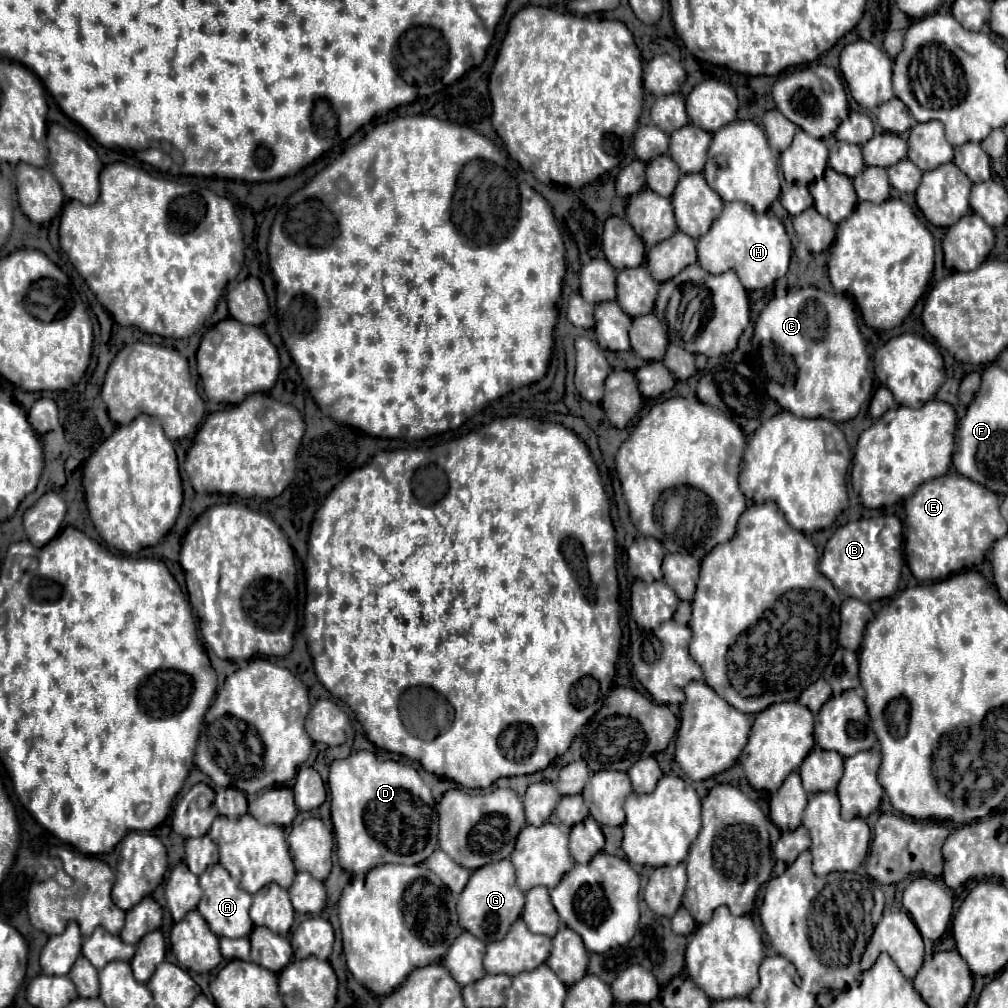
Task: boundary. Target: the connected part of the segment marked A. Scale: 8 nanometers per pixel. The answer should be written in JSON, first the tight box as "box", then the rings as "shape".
{"box":[198,863,254,937],"shape":[[[220,863],[208,867],[200,875],[200,887],[204,891],[204,897],[198,903],[198,913],[206,919],[206,923],[218,937],[248,937],[252,933],[254,923],[248,915],[252,905],[252,895],[242,891],[238,887],[238,881]]]}

